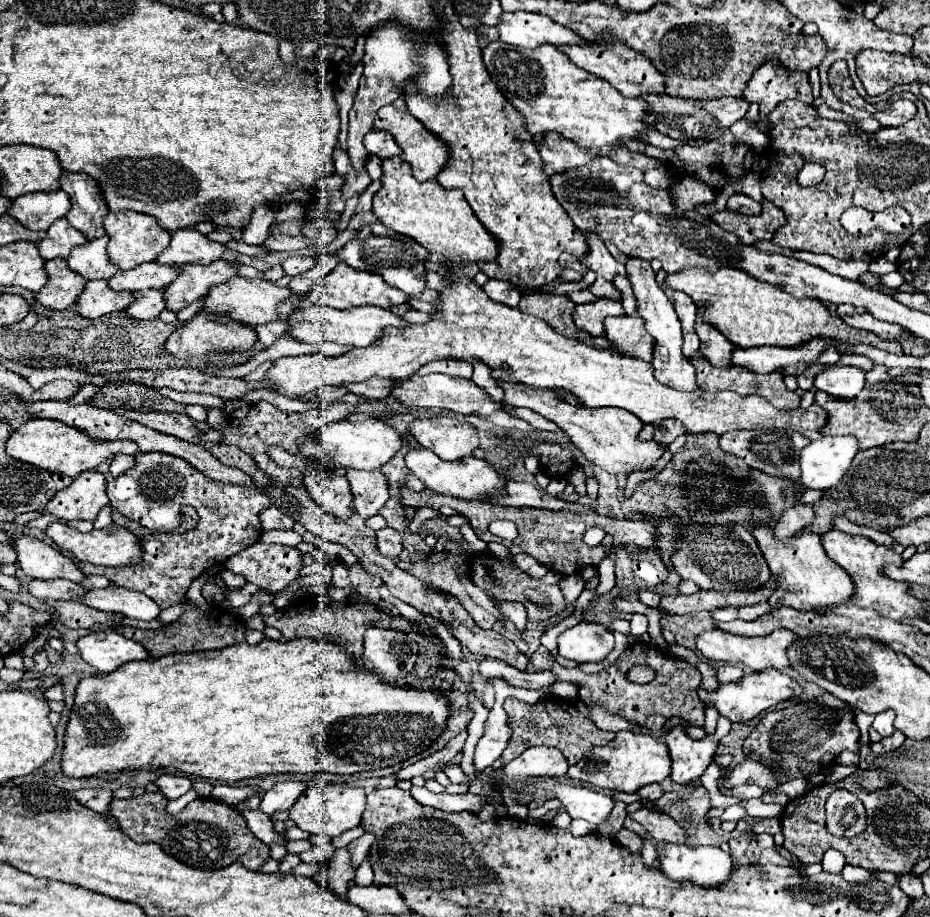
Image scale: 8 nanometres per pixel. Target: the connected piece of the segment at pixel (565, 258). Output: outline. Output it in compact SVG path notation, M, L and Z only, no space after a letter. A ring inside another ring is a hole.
M563 253L563 255L559 257L559 265L561 265L561 267L571 267L571 269L577 269L577 271L585 273L583 263L581 263L577 257L573 257L571 253Z

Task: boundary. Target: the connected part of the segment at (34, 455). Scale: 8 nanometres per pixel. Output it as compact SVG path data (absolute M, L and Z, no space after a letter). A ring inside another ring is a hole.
M29 419L25 421L19 429L15 429L9 435L7 441L7 455L47 469L51 473L61 473L67 477L77 477L79 473L87 471L87 469L95 469L99 463L103 463L107 457L113 457L117 453L127 453L127 455L137 455L139 447L133 441L97 441L97 439L89 439L83 431L75 429L75 427L67 427L61 421L53 421L53 419Z

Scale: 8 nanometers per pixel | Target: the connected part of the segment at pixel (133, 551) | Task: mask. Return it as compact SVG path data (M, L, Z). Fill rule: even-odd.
M55 521L47 527L45 531L61 549L69 551L73 557L77 557L79 561L87 561L93 565L103 565L103 567L127 567L127 565L137 565L141 563L141 545L139 545L139 537L133 535L131 531L127 531L121 525L109 525L105 529L93 529L91 533L81 533L61 521Z

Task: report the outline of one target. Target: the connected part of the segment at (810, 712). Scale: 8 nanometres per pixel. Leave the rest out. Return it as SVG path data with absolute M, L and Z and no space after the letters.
M825 693L817 699L767 713L759 725L745 739L743 747L747 753L757 753L763 761L773 761L781 769L773 771L773 775L785 783L789 779L803 779L801 763L813 763L823 769L833 769L837 765L837 757L843 751L859 753L859 727L855 723L855 709L845 701Z

